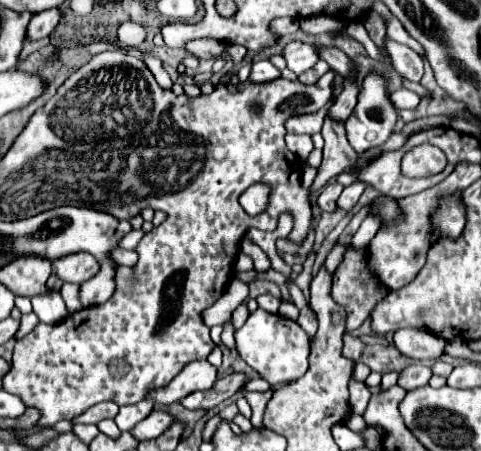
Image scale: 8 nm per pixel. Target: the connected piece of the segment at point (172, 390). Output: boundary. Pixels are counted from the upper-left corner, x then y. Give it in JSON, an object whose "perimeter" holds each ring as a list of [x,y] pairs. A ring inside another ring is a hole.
{"perimeter":[[[195,360],[187,364],[187,368],[183,368],[183,372],[175,376],[171,384],[167,384],[167,388],[151,392],[151,398],[159,404],[179,402],[189,392],[211,388],[211,384],[215,384],[215,378],[217,378],[217,368],[213,364],[209,364],[207,360]]]}

